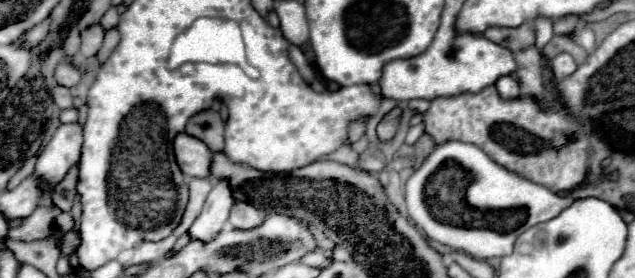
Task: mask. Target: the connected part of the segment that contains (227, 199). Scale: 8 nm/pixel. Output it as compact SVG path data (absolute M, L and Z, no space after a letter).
M210 179L210 181L214 189L210 191L202 213L188 231L190 239L212 239L212 235L216 235L216 231L222 231L228 223L228 213L234 203L230 185L222 179Z

